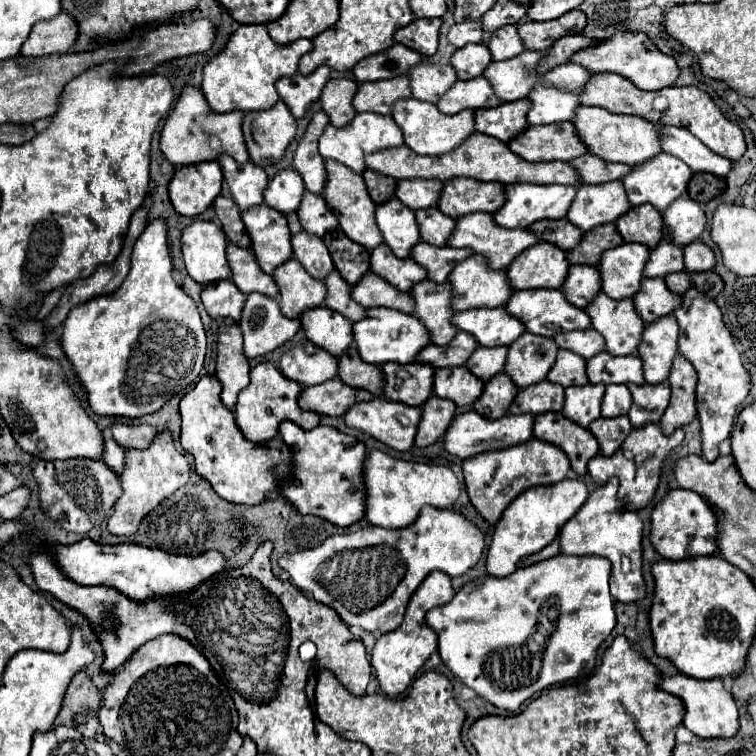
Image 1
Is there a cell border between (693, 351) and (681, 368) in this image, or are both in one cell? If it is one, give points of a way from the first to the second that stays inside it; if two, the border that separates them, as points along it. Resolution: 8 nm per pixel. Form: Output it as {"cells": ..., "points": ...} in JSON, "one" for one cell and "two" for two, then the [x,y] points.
{"cells":"two","points":[[679,353],[691,362],[695,372],[697,372],[697,385],[695,388],[696,417]]}

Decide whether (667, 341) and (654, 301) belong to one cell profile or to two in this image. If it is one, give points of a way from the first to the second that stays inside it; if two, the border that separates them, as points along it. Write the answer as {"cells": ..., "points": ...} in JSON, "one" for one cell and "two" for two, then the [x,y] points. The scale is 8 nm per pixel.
{"cells":"two","points":[[644,323],[650,324],[653,323],[655,320],[662,318],[663,316],[668,316],[669,314],[674,313]]}

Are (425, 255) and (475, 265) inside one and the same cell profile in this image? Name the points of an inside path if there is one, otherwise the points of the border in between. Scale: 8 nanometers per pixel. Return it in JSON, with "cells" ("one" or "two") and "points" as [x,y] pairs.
{"cells":"two","points":[[446,283],[451,270],[460,261],[466,260],[472,255]]}

